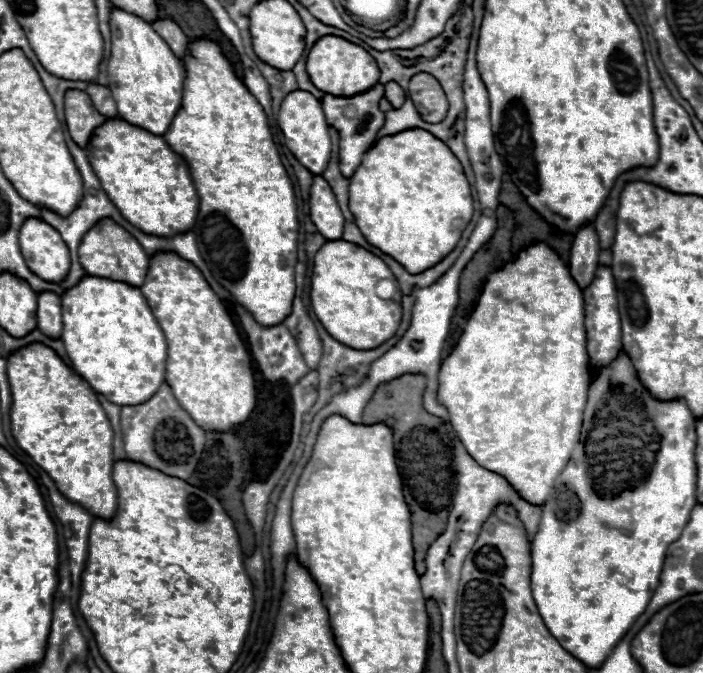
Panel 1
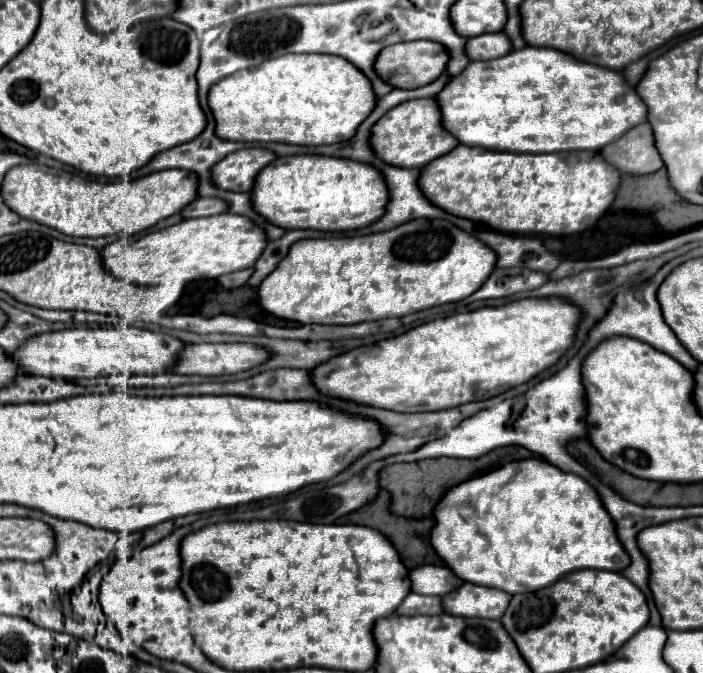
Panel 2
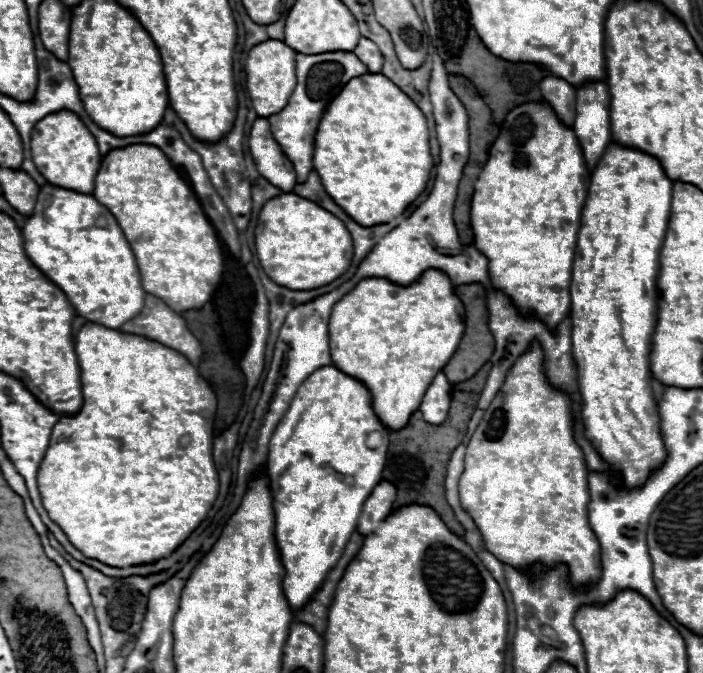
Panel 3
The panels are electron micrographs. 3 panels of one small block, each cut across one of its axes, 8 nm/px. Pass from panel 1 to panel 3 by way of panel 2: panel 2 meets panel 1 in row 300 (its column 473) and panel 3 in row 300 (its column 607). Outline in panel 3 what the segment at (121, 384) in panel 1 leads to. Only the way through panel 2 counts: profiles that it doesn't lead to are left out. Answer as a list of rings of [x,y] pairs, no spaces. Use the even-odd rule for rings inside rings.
[[[46,184],[38,192],[36,208],[22,228],[24,250],[32,264],[48,276],[68,298],[74,310],[104,328],[118,328],[144,306],[140,272],[112,212],[94,196]]]

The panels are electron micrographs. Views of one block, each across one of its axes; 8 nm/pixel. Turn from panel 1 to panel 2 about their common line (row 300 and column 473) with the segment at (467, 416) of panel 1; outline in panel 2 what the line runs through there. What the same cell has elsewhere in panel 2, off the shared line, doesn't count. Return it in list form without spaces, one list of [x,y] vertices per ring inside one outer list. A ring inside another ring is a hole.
[[[538,458],[508,462],[482,476],[452,486],[434,508],[430,544],[446,566],[464,582],[498,588],[508,594],[546,588],[568,572],[582,568],[620,572],[630,564],[630,558],[616,536],[614,522],[602,506],[596,490],[584,478],[566,474]]]

